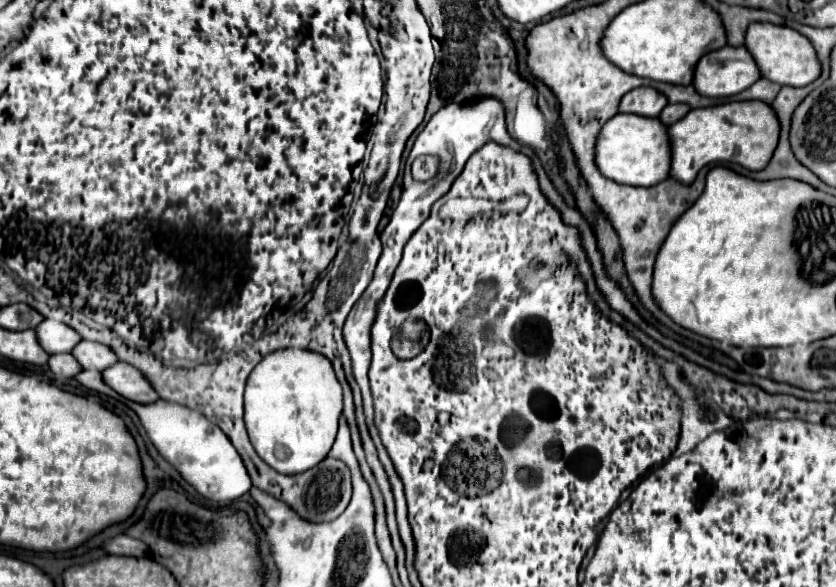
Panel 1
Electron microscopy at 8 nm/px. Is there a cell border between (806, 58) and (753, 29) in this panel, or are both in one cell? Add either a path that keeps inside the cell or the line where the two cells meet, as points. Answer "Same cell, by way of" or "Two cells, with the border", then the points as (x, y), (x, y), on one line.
Same cell, by way of (781, 42)

